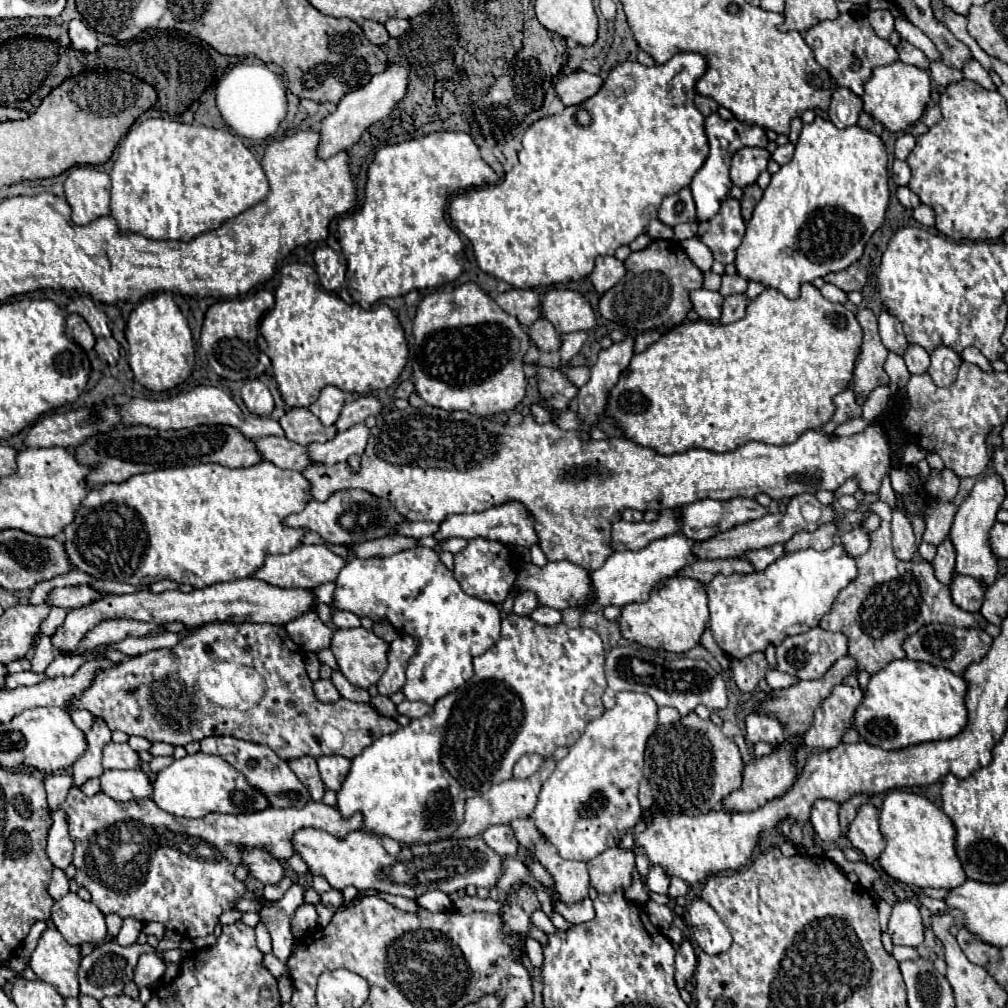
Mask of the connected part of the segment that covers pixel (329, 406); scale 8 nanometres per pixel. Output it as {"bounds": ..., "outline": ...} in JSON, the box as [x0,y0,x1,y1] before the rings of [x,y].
{"bounds":[309,386,345,426],"outline":[[[325,386],[321,390],[321,396],[317,402],[309,406],[309,410],[321,420],[323,426],[333,426],[337,422],[337,414],[341,412],[341,406],[345,404],[345,392],[341,392],[335,386]]]}

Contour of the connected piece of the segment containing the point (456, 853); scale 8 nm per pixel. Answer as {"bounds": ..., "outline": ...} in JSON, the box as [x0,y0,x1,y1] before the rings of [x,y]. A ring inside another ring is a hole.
{"bounds":[293,828,503,898],"outline":[[[301,828],[293,838],[293,846],[295,852],[307,862],[311,874],[325,876],[327,882],[339,890],[355,886],[357,890],[373,888],[411,898],[417,898],[429,890],[451,894],[467,888],[469,884],[491,890],[497,886],[503,872],[503,858],[481,838],[459,838],[433,844],[403,846],[397,856],[391,856],[381,846],[381,840],[369,832],[353,832],[349,838],[339,840],[323,830]]]}

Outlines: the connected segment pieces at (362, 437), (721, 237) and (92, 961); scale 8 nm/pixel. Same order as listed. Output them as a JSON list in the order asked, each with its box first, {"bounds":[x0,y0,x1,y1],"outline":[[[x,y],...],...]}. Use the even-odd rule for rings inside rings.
[{"bounds":[307,424,369,466],"outline":[[[365,424],[353,426],[345,432],[339,432],[329,442],[309,444],[307,454],[311,464],[333,466],[337,462],[345,462],[351,454],[363,454],[367,438],[369,438],[369,428]]]},{"bounds":[697,198,745,264],"outline":[[[727,198],[717,214],[709,222],[699,222],[697,238],[711,250],[713,260],[721,264],[731,264],[735,260],[735,250],[745,234],[745,222],[741,218],[739,200]]]},{"bounds":[79,940,153,1000],"outline":[[[115,940],[105,942],[97,946],[89,956],[81,960],[79,966],[79,984],[81,984],[81,994],[93,996],[97,1000],[107,998],[107,996],[121,996],[123,986],[133,980],[133,972],[137,966],[137,960],[143,952],[151,952],[153,948],[149,944],[131,944],[131,946],[119,946]]]}]

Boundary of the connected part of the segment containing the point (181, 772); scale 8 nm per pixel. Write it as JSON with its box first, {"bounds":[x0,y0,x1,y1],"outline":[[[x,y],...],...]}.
{"bounds":[153,752,269,818],"outline":[[[197,752],[193,756],[185,756],[183,760],[175,760],[169,768],[161,770],[153,782],[153,802],[173,814],[185,818],[203,818],[211,812],[223,814],[243,814],[243,812],[259,812],[269,808],[269,800],[257,788],[253,788],[245,776],[235,770],[229,762],[219,756]]]}

